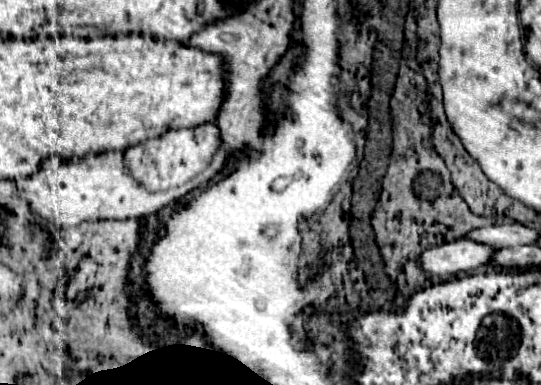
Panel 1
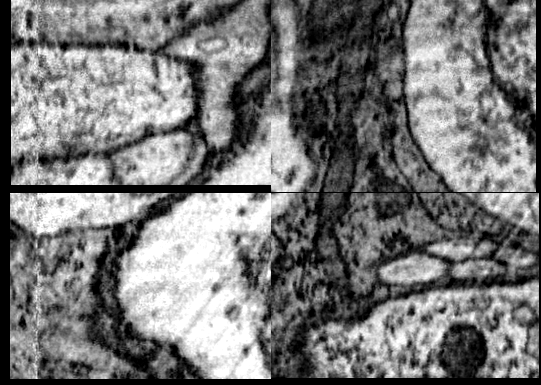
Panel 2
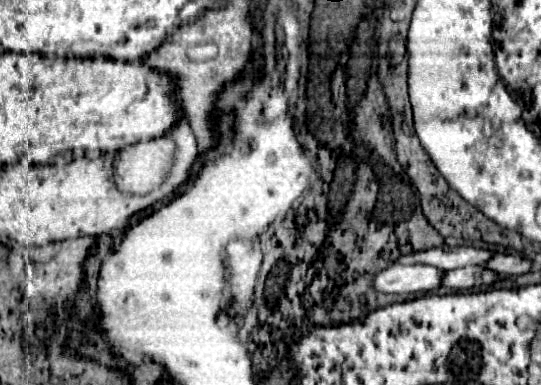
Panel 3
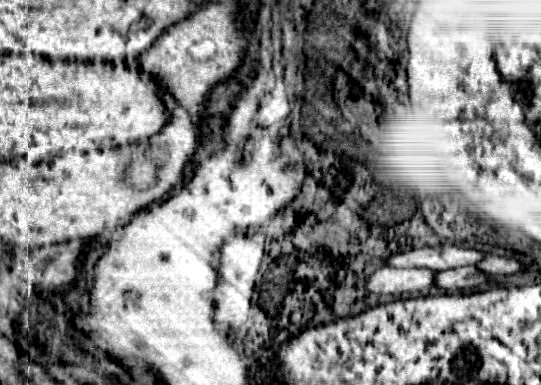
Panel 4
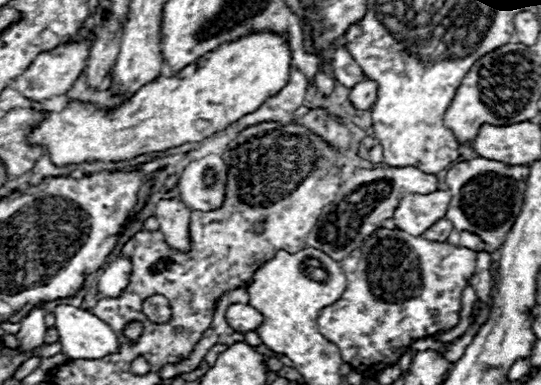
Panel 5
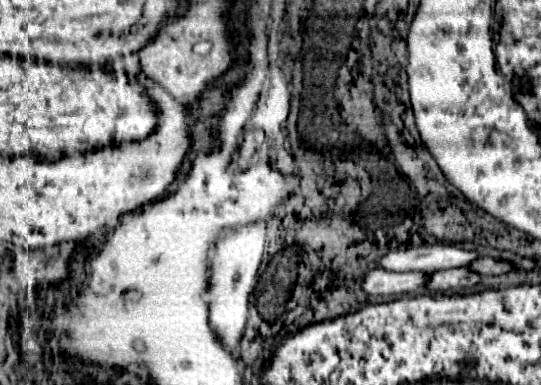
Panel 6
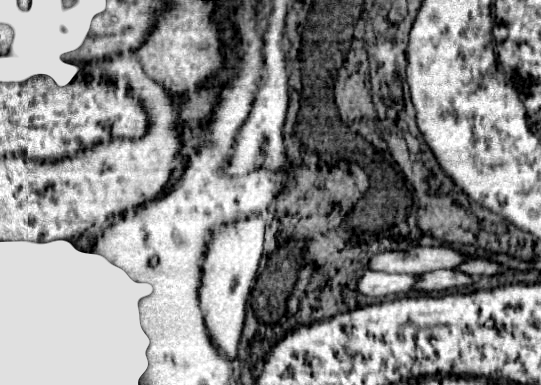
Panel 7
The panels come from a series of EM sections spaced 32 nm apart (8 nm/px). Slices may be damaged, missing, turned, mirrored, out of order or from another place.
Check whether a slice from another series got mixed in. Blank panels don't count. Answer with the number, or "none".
5

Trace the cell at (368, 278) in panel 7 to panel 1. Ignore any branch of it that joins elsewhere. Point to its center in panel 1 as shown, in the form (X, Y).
(462, 255)

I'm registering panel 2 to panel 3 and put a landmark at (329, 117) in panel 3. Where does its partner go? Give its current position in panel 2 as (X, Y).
(323, 116)

